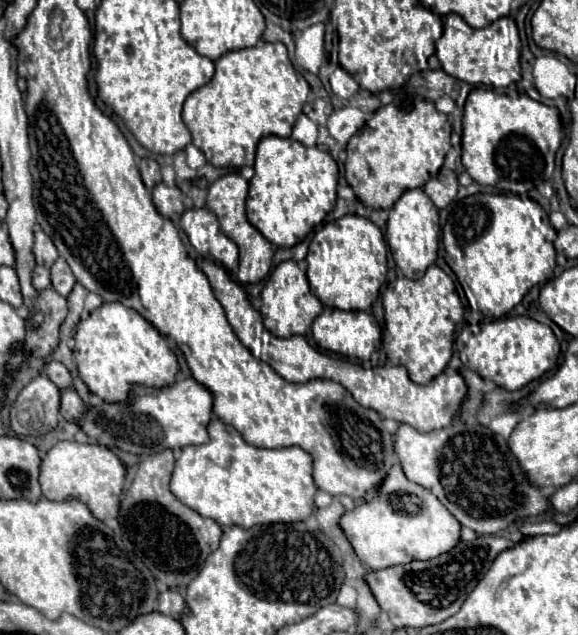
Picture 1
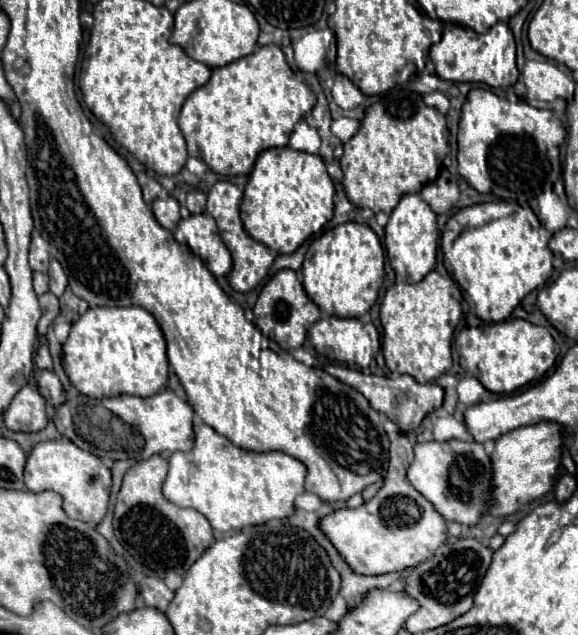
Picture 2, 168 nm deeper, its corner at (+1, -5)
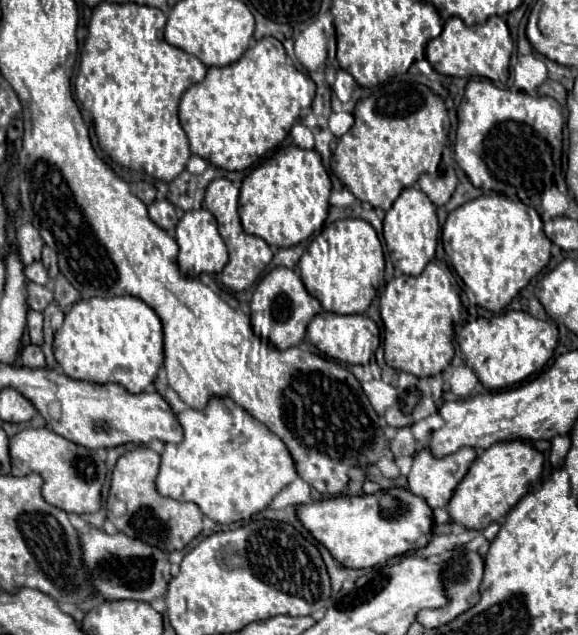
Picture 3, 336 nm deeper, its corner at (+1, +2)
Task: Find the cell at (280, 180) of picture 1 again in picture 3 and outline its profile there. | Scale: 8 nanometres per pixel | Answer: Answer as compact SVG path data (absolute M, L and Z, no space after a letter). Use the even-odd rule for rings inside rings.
M295 145L279 147L243 179L239 195L239 217L243 229L273 247L299 245L321 231L329 213L329 193L331 179L315 149L307 151Z

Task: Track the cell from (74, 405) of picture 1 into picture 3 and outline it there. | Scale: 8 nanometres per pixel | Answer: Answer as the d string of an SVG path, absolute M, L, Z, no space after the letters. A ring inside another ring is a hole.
M25 345L21 351L21 363L29 369L43 369L45 367L45 355L43 355L41 347Z

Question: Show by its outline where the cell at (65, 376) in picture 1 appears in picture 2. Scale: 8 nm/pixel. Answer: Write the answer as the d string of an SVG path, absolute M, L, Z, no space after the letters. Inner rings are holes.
M39 344L39 348L37 348L37 352L35 352L35 366L37 368L53 368L53 362L51 362L51 354L49 354L49 348L47 348L47 344Z

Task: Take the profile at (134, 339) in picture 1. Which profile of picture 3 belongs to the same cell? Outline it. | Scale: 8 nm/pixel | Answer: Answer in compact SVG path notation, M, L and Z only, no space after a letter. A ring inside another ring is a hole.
M93 297L89 301L77 301L65 315L63 325L55 333L53 353L65 375L89 383L119 383L131 393L145 391L157 377L163 365L163 327L157 313L137 297Z

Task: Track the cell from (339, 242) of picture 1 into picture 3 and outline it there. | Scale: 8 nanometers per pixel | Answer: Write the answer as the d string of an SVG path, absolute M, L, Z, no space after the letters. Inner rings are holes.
M341 219L325 227L299 259L299 273L307 291L317 297L325 311L363 313L377 295L385 273L385 257L375 229L363 219Z

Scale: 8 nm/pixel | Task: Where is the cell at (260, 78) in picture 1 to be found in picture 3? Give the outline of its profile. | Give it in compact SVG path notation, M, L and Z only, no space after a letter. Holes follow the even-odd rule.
M263 37L239 61L225 67L209 67L207 77L183 93L179 121L189 137L191 153L221 169L243 171L283 143L299 119L299 111L309 107L313 97L315 83L311 77L291 65L281 41Z

